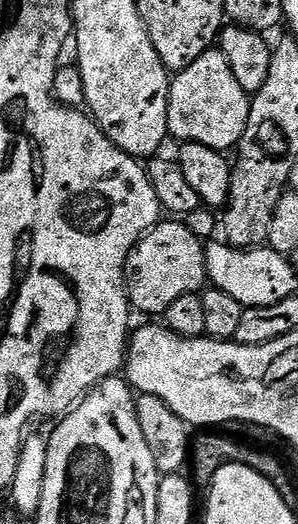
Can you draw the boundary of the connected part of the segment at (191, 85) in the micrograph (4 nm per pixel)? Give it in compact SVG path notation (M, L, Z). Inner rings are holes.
M221 50L206 52L192 66L177 73L170 81L170 101L168 102L168 130L173 139L187 144L208 146L223 154L237 149L244 130L248 126L251 97L236 82L228 58Z

